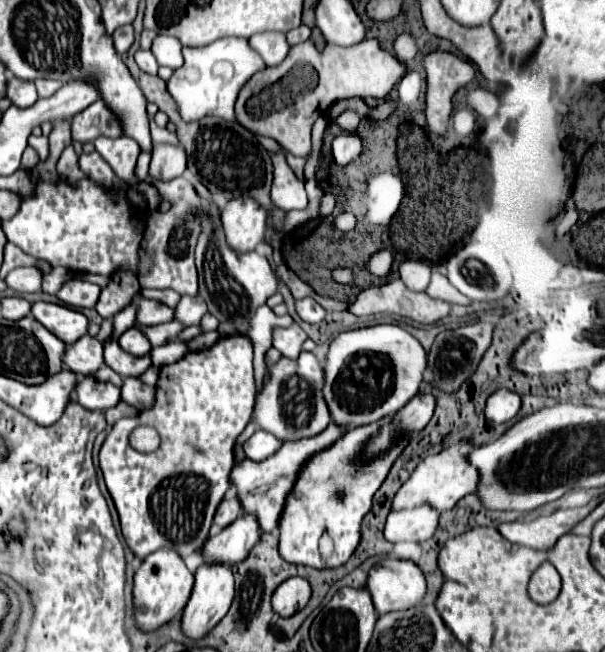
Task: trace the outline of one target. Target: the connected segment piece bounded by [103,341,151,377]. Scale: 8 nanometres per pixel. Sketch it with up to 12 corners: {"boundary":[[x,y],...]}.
{"boundary":[[105,343],[103,359],[121,377],[139,377],[151,357]]}

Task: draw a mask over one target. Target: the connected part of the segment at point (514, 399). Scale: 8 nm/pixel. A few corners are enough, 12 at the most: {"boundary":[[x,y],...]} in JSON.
{"boundary":[[509,389],[489,395],[485,415],[505,423],[521,409],[521,397]]}

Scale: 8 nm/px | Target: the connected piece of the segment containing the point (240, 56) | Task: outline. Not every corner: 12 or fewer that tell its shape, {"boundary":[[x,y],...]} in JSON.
{"boundary":[[243,37],[183,47],[165,83],[185,123],[235,121],[245,81],[267,65]]}

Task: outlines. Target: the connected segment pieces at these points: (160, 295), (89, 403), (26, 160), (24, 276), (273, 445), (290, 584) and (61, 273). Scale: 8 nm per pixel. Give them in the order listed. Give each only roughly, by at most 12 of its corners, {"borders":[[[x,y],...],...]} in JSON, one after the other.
{"borders":[[[141,289],[139,295],[167,307],[177,305],[179,293],[161,289]],[[93,377],[75,385],[77,403],[85,409],[109,409],[121,399],[115,385],[107,382],[104,392],[95,391]],[[31,147],[21,157],[21,169],[31,171],[39,157]],[[17,267],[5,277],[15,291],[41,291],[37,267]],[[255,431],[245,443],[245,457],[263,461],[279,443],[271,433]],[[303,577],[277,587],[271,605],[279,617],[303,609],[311,597]],[[55,267],[43,277],[43,291],[57,293],[71,271]]]}

